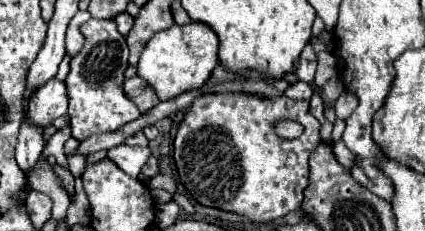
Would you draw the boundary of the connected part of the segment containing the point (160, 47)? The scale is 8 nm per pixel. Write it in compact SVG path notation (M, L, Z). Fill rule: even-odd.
M190 22L190 24L184 24L184 26L170 26L168 30L160 30L150 42L148 46L144 48L142 56L140 56L140 62L138 62L138 76L148 80L150 86L154 86L156 94L160 100L170 100L186 90L192 90L192 88L200 88L212 74L212 70L218 66L218 38L216 38L216 32L212 32L210 26L202 24L202 22Z

